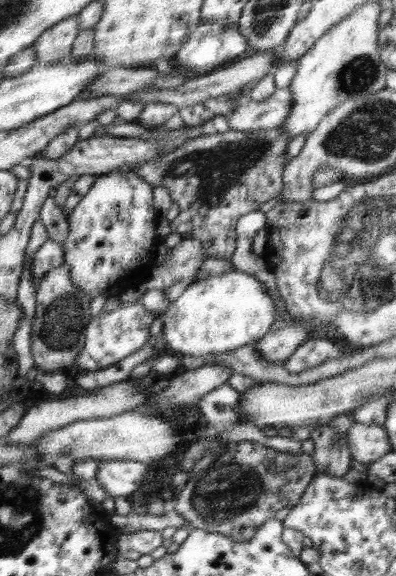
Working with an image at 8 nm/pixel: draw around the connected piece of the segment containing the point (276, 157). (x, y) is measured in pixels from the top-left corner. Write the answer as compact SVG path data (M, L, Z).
M280 126L270 130L232 130L215 133L186 142L166 156L159 156L142 166L134 168L146 182L152 186L166 187L172 202L178 204L179 214L170 221L171 232L177 232L186 239L202 241L207 256L231 260L236 248L236 225L240 216L260 210L260 207L270 199L276 198L283 188L283 173L286 168L285 150L292 140L283 132Z

